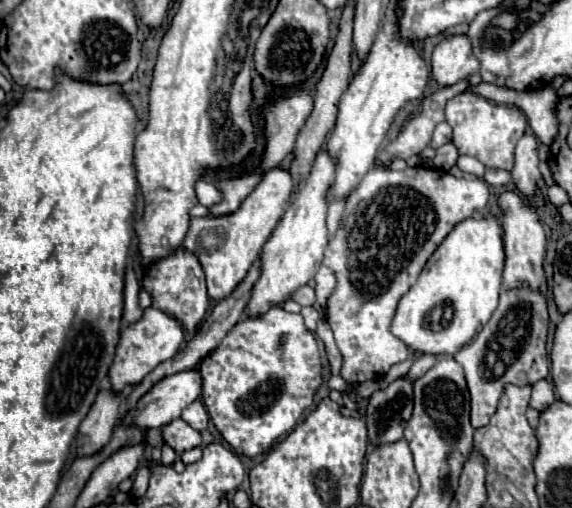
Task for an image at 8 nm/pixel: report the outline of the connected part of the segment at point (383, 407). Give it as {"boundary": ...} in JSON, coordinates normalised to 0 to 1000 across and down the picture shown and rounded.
{"boundary":[[[705,738],[687,754],[680,754],[673,766],[663,766],[645,781],[645,793],[638,801],[645,872],[652,880],[663,880],[663,876],[677,876],[705,864],[705,841],[715,829],[719,813],[722,813],[722,750],[712,738]]]}

